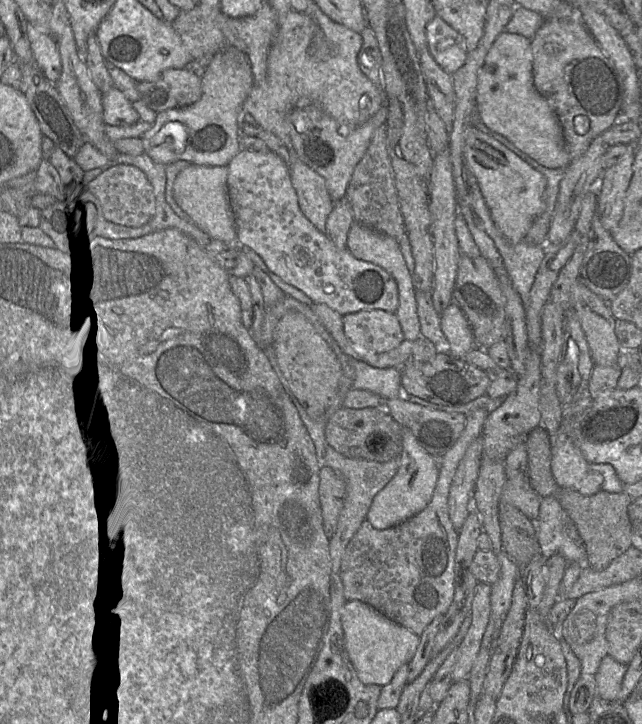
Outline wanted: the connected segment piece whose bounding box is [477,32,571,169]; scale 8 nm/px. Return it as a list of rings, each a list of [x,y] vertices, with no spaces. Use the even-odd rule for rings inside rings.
[[[502,32],[495,39],[479,70],[477,110],[489,129],[505,136],[540,165],[566,169],[571,163],[560,122],[549,102],[534,85],[530,39],[507,32]]]

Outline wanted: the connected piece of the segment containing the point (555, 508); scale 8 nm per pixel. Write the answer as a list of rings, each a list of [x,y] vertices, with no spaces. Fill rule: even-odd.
[[[554,496],[542,498],[537,519],[537,536],[541,555],[545,559],[550,558],[554,554],[560,554],[566,559],[568,564],[578,563],[580,565],[587,565],[586,549],[578,530],[567,512]]]

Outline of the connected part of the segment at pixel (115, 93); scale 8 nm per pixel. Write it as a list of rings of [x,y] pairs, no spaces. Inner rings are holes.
[[[115,87],[102,93],[103,121],[108,126],[130,126],[140,121],[132,102]]]

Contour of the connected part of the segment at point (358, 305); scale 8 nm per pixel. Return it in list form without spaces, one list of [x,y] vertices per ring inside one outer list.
[[[240,150],[227,168],[227,189],[236,222],[236,239],[241,245],[254,250],[271,272],[302,291],[313,303],[325,304],[342,316],[362,310],[396,312],[399,305],[396,281],[382,267],[355,258],[348,248],[338,249],[325,232],[319,231],[305,217],[291,182],[288,164],[279,155],[271,150]]]

